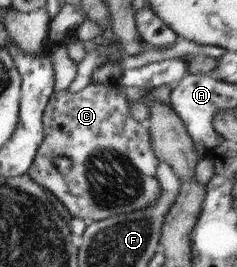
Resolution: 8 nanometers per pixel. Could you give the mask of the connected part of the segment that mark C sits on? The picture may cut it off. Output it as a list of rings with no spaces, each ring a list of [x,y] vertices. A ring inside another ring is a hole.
[[[111,81],[111,83],[99,83],[89,84],[89,87],[85,87],[81,93],[71,93],[71,91],[61,91],[61,93],[54,93],[51,97],[49,105],[47,105],[46,114],[44,115],[44,123],[46,124],[46,138],[43,140],[42,146],[39,147],[39,153],[35,159],[34,165],[28,171],[29,175],[47,188],[52,194],[54,194],[68,209],[72,217],[79,217],[87,222],[87,225],[95,221],[106,220],[110,217],[117,217],[118,215],[129,215],[133,211],[141,211],[149,205],[153,205],[159,197],[161,197],[161,183],[157,179],[157,167],[159,167],[160,161],[153,151],[153,139],[148,128],[148,124],[144,119],[139,119],[131,113],[131,104],[123,87],[119,81]],[[57,157],[68,157],[72,162],[72,166],[69,171],[61,171],[57,165],[55,165],[55,159]]]

